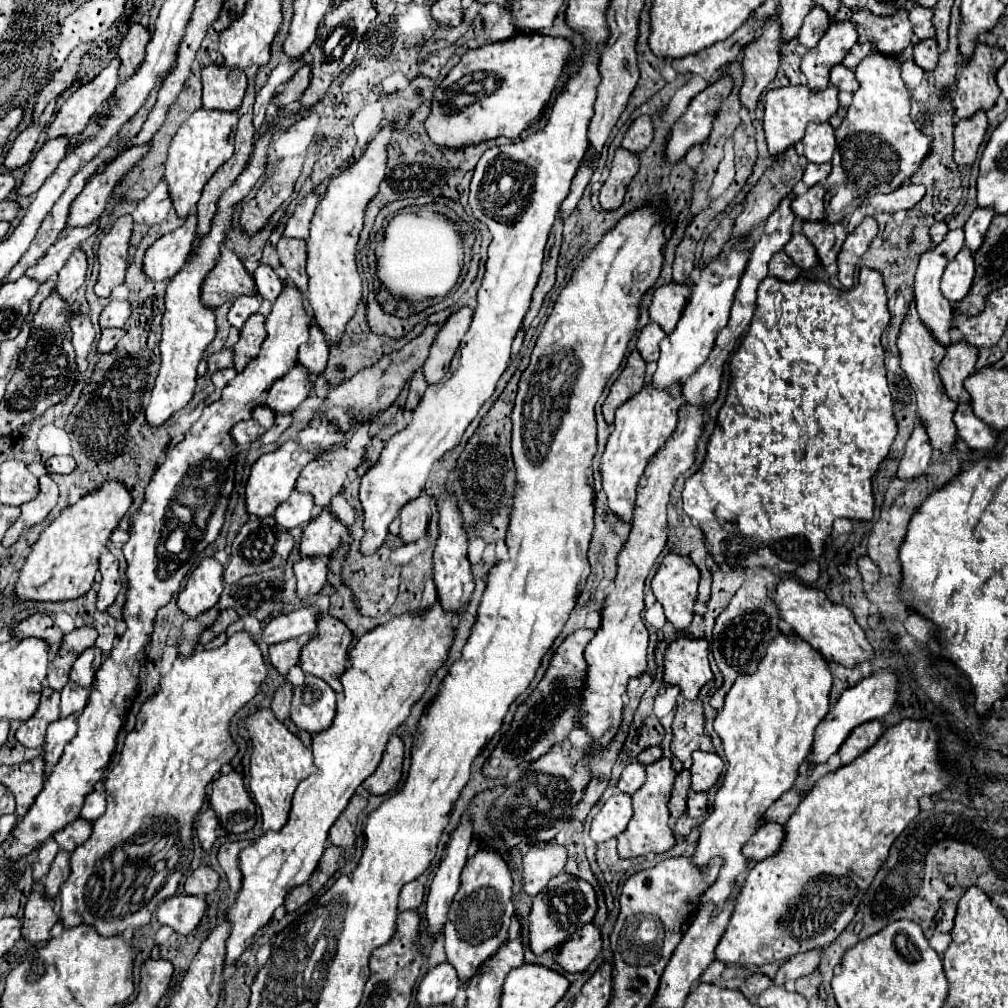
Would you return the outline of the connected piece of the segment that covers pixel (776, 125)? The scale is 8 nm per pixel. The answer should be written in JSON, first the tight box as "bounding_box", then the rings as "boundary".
{"bounding_box":[764,85,838,157],"boundary":[[[804,85],[798,87],[780,87],[780,89],[770,89],[764,97],[764,135],[768,143],[770,155],[778,157],[790,147],[794,147],[802,137],[808,127],[808,123],[826,123],[832,115],[838,111],[838,89],[830,85],[826,91],[810,91]]]}

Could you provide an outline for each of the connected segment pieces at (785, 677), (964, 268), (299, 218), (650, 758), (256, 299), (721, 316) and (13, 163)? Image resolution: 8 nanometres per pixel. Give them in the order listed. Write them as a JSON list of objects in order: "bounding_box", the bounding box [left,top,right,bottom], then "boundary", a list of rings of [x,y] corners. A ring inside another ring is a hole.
[{"bounding_box":[692,635,832,911],"boundary":[[[778,635],[778,639],[770,643],[762,663],[758,665],[758,671],[754,675],[740,675],[738,681],[732,685],[732,689],[726,693],[726,705],[718,711],[714,719],[714,731],[722,739],[722,747],[728,761],[726,775],[716,791],[712,813],[708,813],[708,817],[698,825],[698,845],[696,853],[692,855],[692,863],[698,869],[706,869],[714,857],[722,859],[722,869],[716,881],[700,895],[696,905],[698,909],[704,903],[712,903],[714,911],[722,911],[726,899],[736,889],[738,875],[748,869],[750,859],[744,855],[742,847],[766,823],[768,807],[774,801],[778,801],[782,793],[794,787],[794,781],[800,773],[800,765],[810,755],[814,743],[814,729],[830,709],[828,701],[830,687],[832,687],[832,675],[822,655],[818,655],[818,651],[806,645],[800,637]]]},{"bounding_box":[942,247,974,305],"boundary":[[[962,247],[960,253],[946,265],[944,275],[942,275],[942,295],[954,305],[958,301],[962,301],[974,281],[974,259],[972,259],[972,251],[968,247]]]},{"bounding_box":[284,191,320,239],"boundary":[[[312,191],[310,195],[306,195],[306,197],[296,205],[296,211],[294,211],[294,215],[288,219],[288,225],[286,225],[286,231],[284,231],[286,237],[308,239],[310,221],[312,221],[312,217],[314,217],[314,211],[316,211],[318,201],[320,201],[320,195]]]},{"bounding_box":[638,747,662,765],"boundary":[[[648,747],[648,749],[644,749],[644,751],[638,755],[638,761],[644,763],[644,765],[656,763],[658,759],[662,759],[662,747]]]},{"bounding_box":[228,295,260,329],"boundary":[[[254,295],[254,297],[238,297],[232,303],[230,311],[228,311],[230,325],[236,327],[236,329],[242,329],[244,323],[246,323],[246,319],[250,315],[254,315],[258,311],[258,307],[260,307],[260,295]]]},{"bounding_box":[650,235,754,391],"boundary":[[[754,235],[746,241],[730,243],[714,261],[710,261],[702,269],[700,283],[692,287],[692,297],[674,329],[674,333],[666,335],[660,343],[660,359],[658,369],[650,379],[650,387],[656,391],[668,391],[674,385],[684,385],[708,359],[714,339],[720,329],[726,327],[730,319],[730,307],[734,301],[734,291],[738,287],[740,275],[744,273],[746,261],[750,259],[750,247],[754,245]]]},{"bounding_box":[4,121,46,169],"boundary":[[[36,121],[30,129],[20,131],[20,135],[16,137],[14,145],[10,147],[10,151],[8,151],[6,159],[4,159],[4,165],[8,169],[18,169],[18,167],[22,167],[22,165],[26,165],[30,161],[32,151],[34,151],[36,141],[38,141],[38,135],[40,135],[40,127],[44,127],[44,125],[46,123]],[[28,135],[32,135],[32,137],[28,137]]]}]

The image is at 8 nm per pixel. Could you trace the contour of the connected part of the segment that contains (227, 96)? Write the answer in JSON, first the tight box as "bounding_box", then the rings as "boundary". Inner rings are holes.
{"bounding_box":[202,65,248,113],"boundary":[[[208,65],[202,69],[204,85],[204,109],[232,113],[242,105],[248,89],[248,79],[244,71],[226,71],[218,65]]]}

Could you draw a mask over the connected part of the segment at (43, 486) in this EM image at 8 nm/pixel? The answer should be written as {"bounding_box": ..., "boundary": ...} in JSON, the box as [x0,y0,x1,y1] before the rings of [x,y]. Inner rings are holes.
{"bounding_box":[2,475,58,549],"boundary":[[[42,475],[40,477],[40,495],[36,499],[32,499],[30,503],[24,503],[20,509],[22,509],[22,515],[20,519],[14,523],[14,527],[10,527],[10,531],[6,531],[4,539],[2,539],[2,545],[8,549],[12,547],[24,529],[30,529],[38,523],[42,523],[48,513],[56,507],[56,501],[58,501],[58,487],[56,483],[52,481],[50,475]]]}

